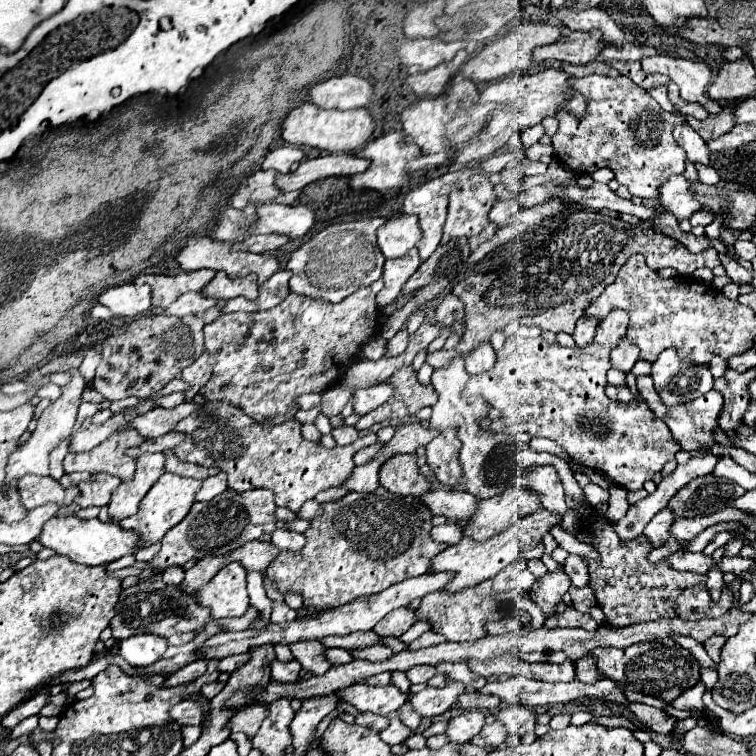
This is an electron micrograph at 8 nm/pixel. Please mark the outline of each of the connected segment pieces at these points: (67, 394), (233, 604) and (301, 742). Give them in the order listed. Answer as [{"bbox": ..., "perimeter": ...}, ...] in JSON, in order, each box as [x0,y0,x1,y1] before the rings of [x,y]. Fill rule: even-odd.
[{"bbox":[6,369,86,483],"perimeter":[[[78,369],[72,371],[72,379],[62,387],[62,395],[52,401],[46,411],[40,415],[38,419],[38,425],[36,429],[32,431],[30,439],[20,445],[12,455],[10,455],[10,461],[8,461],[8,467],[6,467],[6,483],[10,481],[18,481],[20,477],[28,475],[28,473],[34,473],[34,475],[48,475],[48,465],[50,465],[50,451],[54,447],[60,445],[62,439],[66,439],[76,423],[76,415],[78,415],[78,407],[82,403],[82,391],[86,389],[86,381],[84,377],[80,375]]]},{"bbox":[196,561,250,619],"perimeter":[[[236,561],[228,563],[212,577],[212,583],[206,583],[206,587],[198,591],[196,597],[200,605],[212,609],[214,619],[244,615],[250,607],[244,567]]]},{"bbox":[290,695,338,755],"perimeter":[[[328,695],[328,697],[318,697],[318,699],[306,699],[302,701],[302,707],[296,711],[294,721],[290,723],[290,731],[294,737],[294,753],[296,755],[304,755],[306,749],[312,745],[312,737],[316,733],[318,723],[330,713],[334,711],[338,705],[338,697],[336,695]]]}]

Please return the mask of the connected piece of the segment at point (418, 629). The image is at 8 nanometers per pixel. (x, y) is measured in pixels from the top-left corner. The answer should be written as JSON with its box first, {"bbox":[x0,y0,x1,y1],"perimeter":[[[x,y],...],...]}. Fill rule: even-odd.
{"bbox":[399,621,430,643],"perimeter":[[[417,621],[406,633],[401,635],[399,639],[403,642],[410,643],[419,638],[423,633],[430,630],[430,624],[424,621]]]}

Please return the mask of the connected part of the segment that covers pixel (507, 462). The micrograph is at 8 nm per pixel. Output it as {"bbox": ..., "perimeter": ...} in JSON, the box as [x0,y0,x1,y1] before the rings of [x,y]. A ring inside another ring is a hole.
{"bbox":[430,359,592,524],"perimeter":[[[454,359],[454,363],[450,363],[450,367],[442,367],[442,369],[434,371],[434,375],[432,375],[432,385],[438,391],[438,401],[432,407],[430,427],[436,429],[436,431],[442,431],[446,427],[454,427],[458,431],[458,439],[462,441],[460,463],[464,467],[464,481],[458,489],[468,491],[472,495],[492,497],[492,495],[498,495],[498,493],[506,491],[508,487],[512,487],[514,485],[512,481],[516,477],[524,475],[526,469],[550,463],[556,469],[563,484],[568,508],[574,510],[581,524],[584,523],[585,518],[588,516],[587,509],[592,508],[592,506],[587,502],[583,489],[575,480],[569,467],[569,461],[556,457],[556,455],[550,455],[550,453],[532,453],[524,443],[516,441],[510,435],[484,431],[478,421],[482,417],[486,417],[486,411],[490,409],[490,405],[482,397],[462,397],[460,395],[460,391],[464,389],[468,379],[470,379],[470,375],[464,369],[464,359]],[[578,504],[585,507],[584,512],[578,511]]]}

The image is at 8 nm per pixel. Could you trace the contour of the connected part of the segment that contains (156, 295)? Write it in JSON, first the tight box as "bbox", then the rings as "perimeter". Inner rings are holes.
{"bbox":[134,269,216,309],"perimeter":[[[200,269],[180,275],[138,275],[134,279],[136,285],[148,283],[152,287],[152,305],[158,309],[166,309],[172,299],[178,299],[180,295],[188,291],[202,291],[204,285],[216,275],[212,269]]]}

